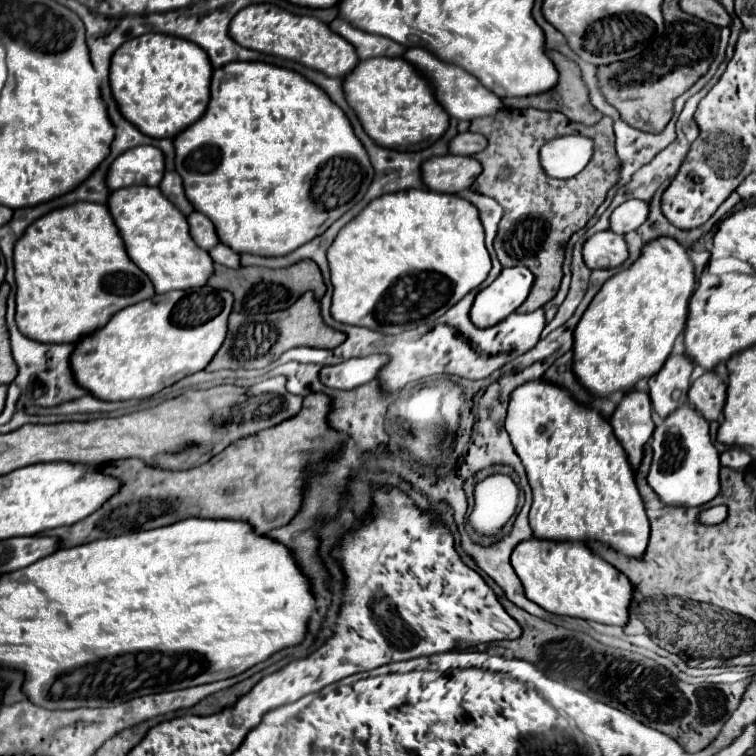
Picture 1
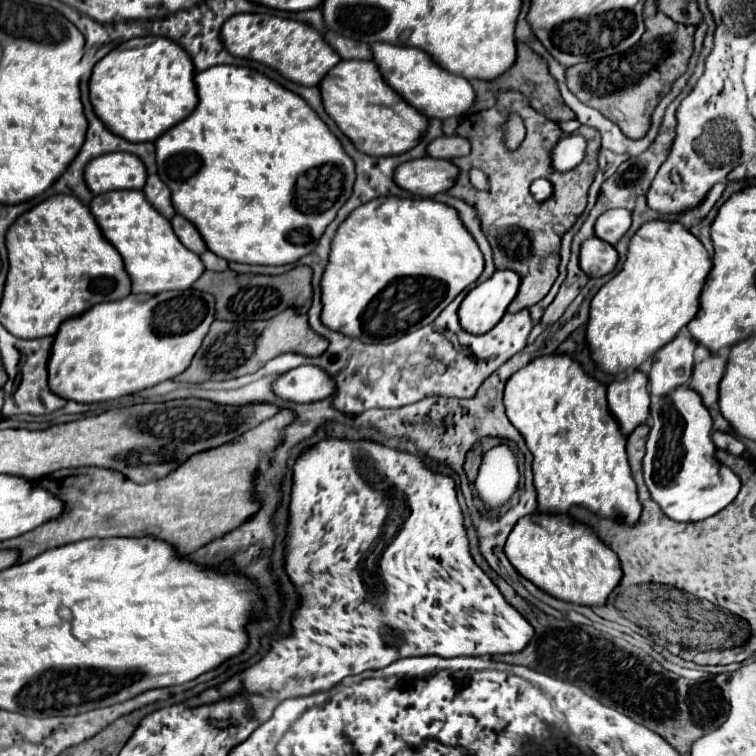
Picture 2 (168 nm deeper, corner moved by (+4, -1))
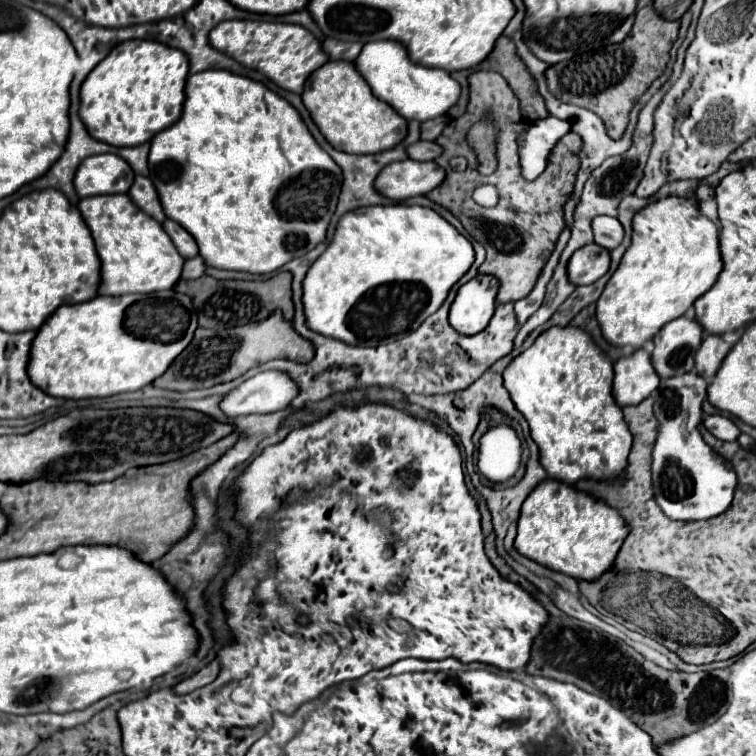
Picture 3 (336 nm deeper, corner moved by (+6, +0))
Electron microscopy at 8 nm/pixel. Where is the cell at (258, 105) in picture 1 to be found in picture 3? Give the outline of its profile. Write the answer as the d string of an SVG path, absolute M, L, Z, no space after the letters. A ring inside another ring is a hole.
M204 70L204 72L192 74L188 78L184 112L182 112L182 116L180 116L180 120L176 124L172 124L170 128L162 130L160 134L156 134L152 138L148 166L150 166L150 178L152 178L152 182L154 182L154 186L156 186L158 194L160 194L160 202L164 206L166 216L176 220L180 226L184 226L196 238L196 242L200 246L200 254L202 254L202 258L206 258L208 266L222 268L222 270L252 272L252 274L274 272L280 266L284 266L286 262L304 256L318 242L322 242L324 236L326 236L326 228L328 228L328 222L330 222L334 210L308 210L306 206L334 208L338 192L340 192L340 186L342 186L342 170L340 170L340 166L336 166L336 162L328 156L328 152L324 152L320 148L320 144L310 134L308 126L304 124L304 120L302 120L302 116L298 114L296 108L288 100L278 96L276 92L268 90L262 82L256 82L256 80L250 80L246 76L238 76L238 74L226 72L226 70Z

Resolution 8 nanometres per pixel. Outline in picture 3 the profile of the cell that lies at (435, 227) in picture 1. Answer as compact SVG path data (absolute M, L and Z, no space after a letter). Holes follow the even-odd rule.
M380 204L346 212L336 226L330 246L310 266L304 278L302 302L308 328L330 338L340 338L352 346L378 346L400 340L442 306L450 288L470 270L472 264L472 244L432 208Z

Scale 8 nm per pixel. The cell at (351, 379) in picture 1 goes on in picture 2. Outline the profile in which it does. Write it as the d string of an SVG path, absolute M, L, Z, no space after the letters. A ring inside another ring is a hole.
M302 365L278 375L272 383L272 393L292 403L314 403L334 393L334 383L318 367Z

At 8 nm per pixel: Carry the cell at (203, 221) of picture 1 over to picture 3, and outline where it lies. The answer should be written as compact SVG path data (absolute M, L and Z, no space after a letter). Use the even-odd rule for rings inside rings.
M166 220L162 226L164 226L164 230L168 232L168 236L172 238L172 242L176 244L178 252L180 252L186 260L188 260L188 258L194 258L194 256L198 254L198 244L196 244L194 236L188 234L178 222L174 222L174 220Z

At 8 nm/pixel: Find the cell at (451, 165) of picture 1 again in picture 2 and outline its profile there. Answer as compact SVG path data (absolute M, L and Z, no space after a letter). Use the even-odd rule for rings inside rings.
M422 157L402 163L402 167L394 171L394 183L412 195L432 197L436 193L448 191L454 185L456 175L458 169L452 161Z

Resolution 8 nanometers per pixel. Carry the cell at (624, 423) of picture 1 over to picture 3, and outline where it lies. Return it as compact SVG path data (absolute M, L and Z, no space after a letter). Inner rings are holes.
M636 350L628 358L620 358L614 364L614 390L612 396L620 408L636 406L640 400L646 400L656 388L660 378L656 376L650 354Z

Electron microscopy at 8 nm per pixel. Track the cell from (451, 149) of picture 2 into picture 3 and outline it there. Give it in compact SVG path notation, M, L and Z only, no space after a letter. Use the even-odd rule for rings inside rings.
M420 140L412 146L408 146L408 156L412 160L436 160L444 150L436 144L436 142L426 142L426 140Z

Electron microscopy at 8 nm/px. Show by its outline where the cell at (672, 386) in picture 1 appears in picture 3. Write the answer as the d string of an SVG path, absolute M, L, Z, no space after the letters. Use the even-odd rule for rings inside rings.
M676 318L654 336L652 366L660 378L694 370L694 354L702 342L702 328L692 318Z

